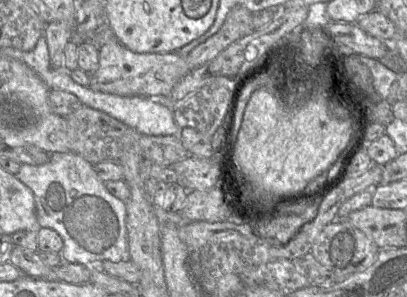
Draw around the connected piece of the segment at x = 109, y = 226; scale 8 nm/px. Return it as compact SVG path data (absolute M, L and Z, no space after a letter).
M74 152L50 154L47 163L39 166L20 164L16 177L34 194L37 222L39 227L55 230L63 240L61 257L63 262L79 263L102 269L103 261L129 261L130 254L127 242L126 203L107 190L94 170L94 165Z

